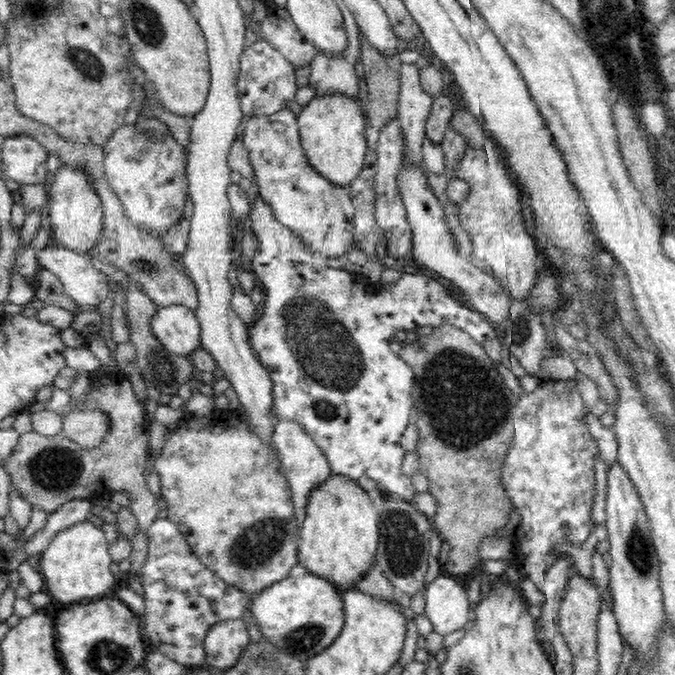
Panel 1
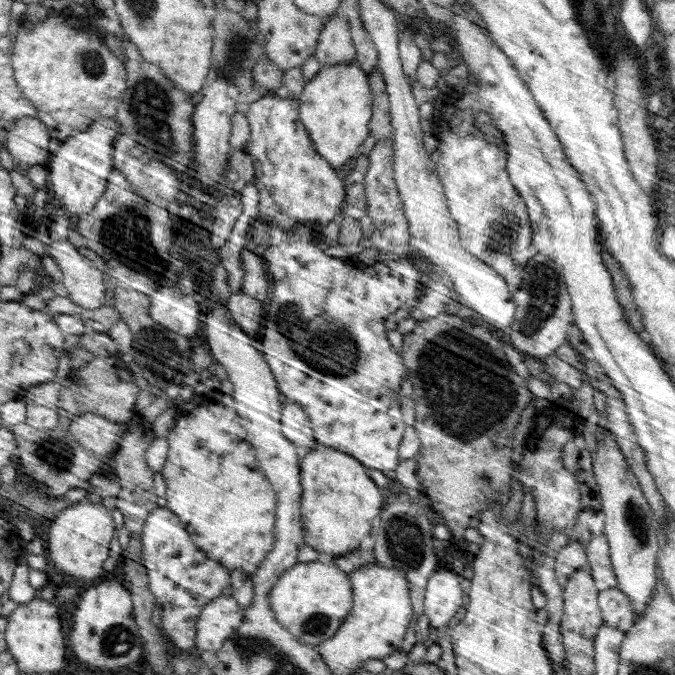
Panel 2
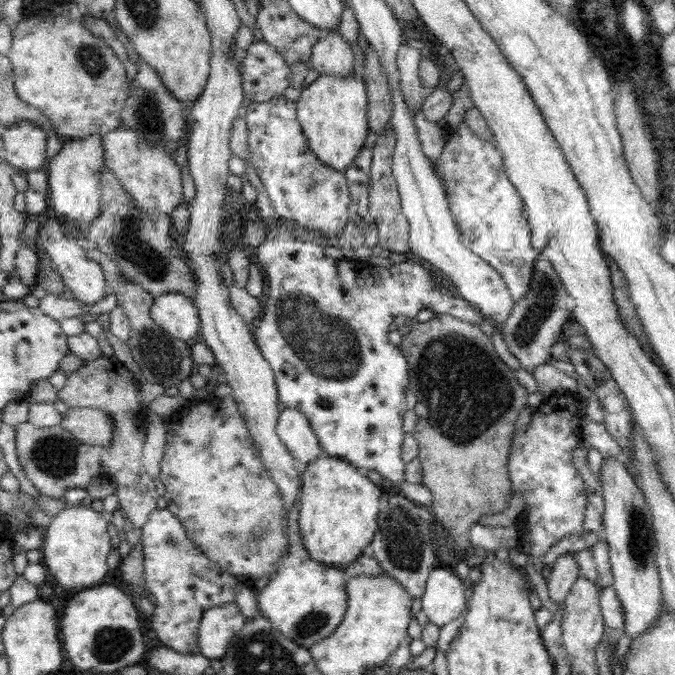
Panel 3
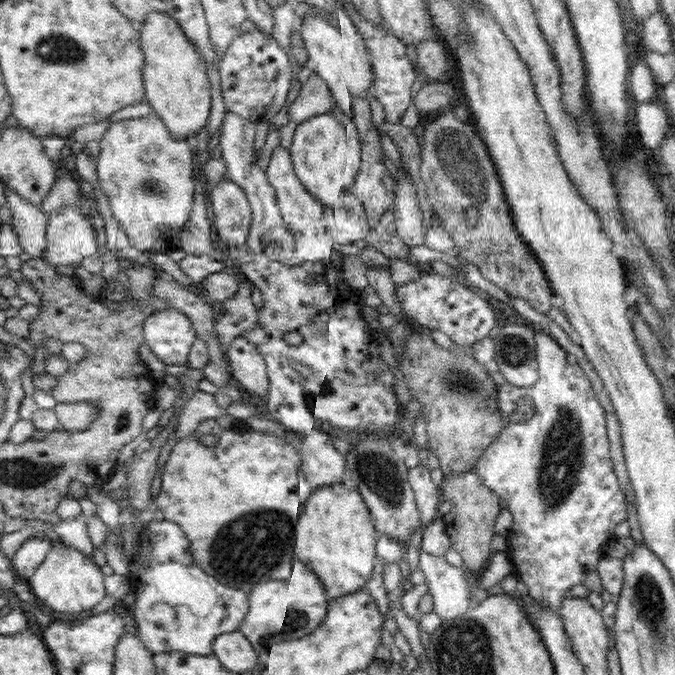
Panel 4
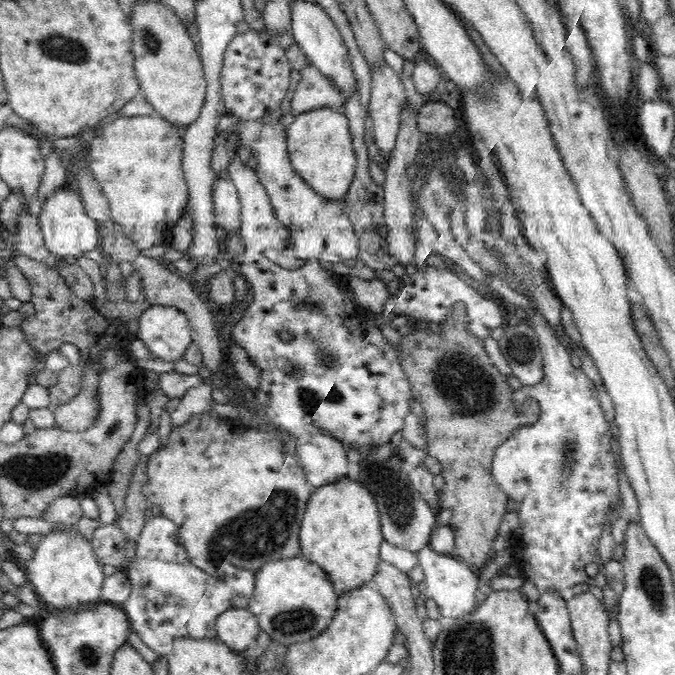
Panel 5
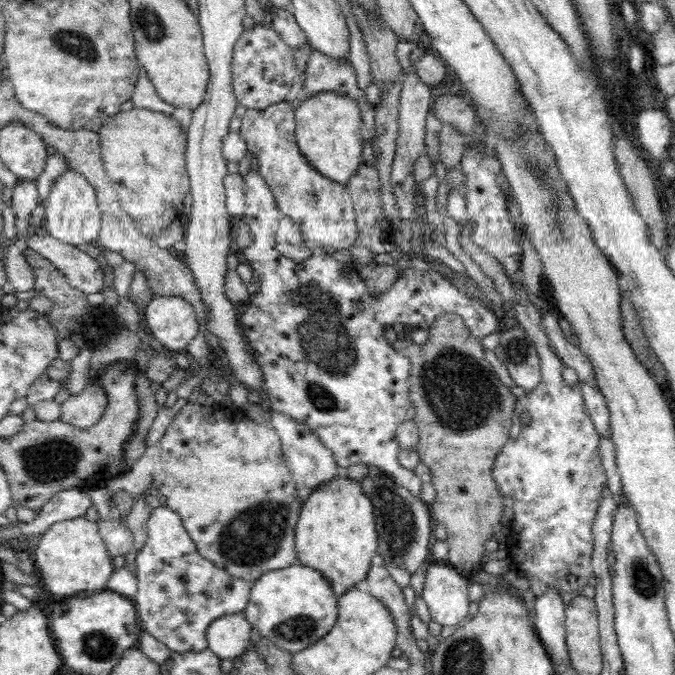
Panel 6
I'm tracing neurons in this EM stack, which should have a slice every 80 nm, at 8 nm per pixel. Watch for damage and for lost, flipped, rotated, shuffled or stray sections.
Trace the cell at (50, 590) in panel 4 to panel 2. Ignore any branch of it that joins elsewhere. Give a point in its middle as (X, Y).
(80, 539)

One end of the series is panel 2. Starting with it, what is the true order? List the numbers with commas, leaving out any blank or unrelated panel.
2, 3, 1, 6, 5, 4

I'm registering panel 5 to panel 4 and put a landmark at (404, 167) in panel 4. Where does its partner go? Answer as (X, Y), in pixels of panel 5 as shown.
(398, 188)

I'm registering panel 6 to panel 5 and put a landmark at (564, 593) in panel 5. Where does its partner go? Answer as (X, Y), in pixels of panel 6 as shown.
(559, 602)

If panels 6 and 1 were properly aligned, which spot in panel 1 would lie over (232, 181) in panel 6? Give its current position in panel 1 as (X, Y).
(234, 191)

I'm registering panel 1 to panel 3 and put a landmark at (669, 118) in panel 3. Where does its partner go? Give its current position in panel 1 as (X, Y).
(667, 108)

